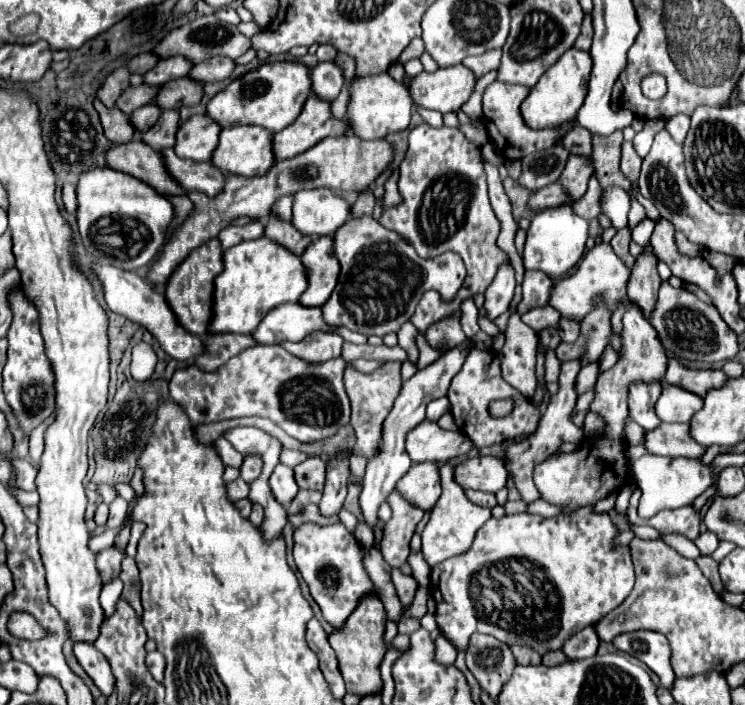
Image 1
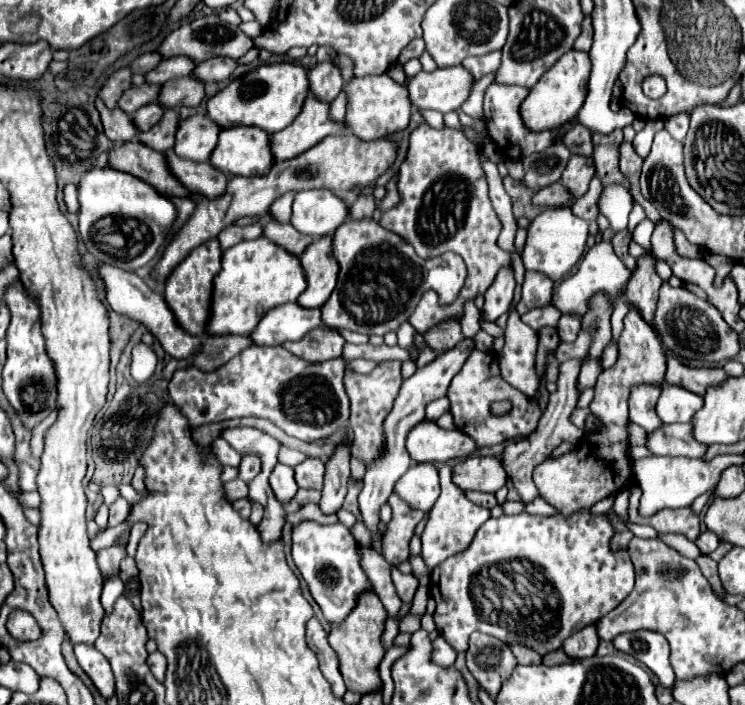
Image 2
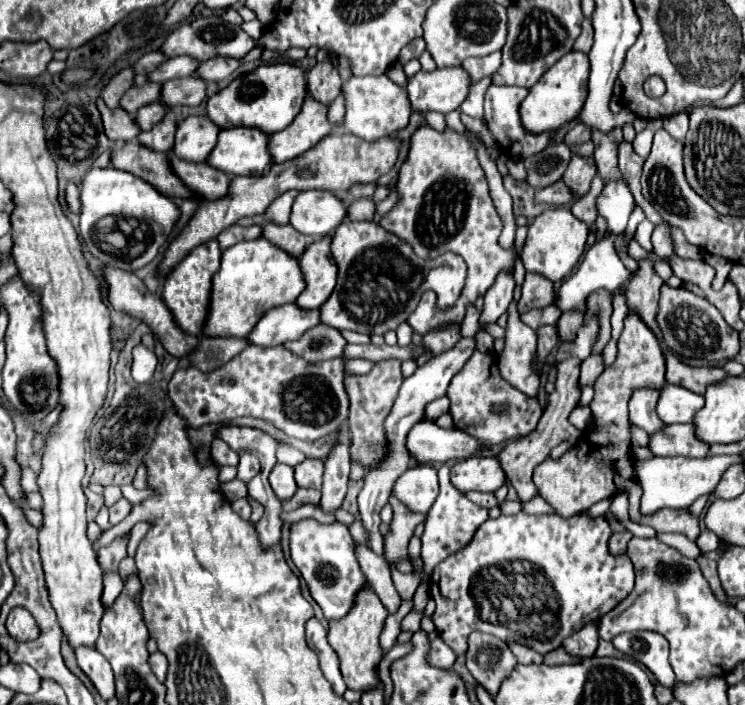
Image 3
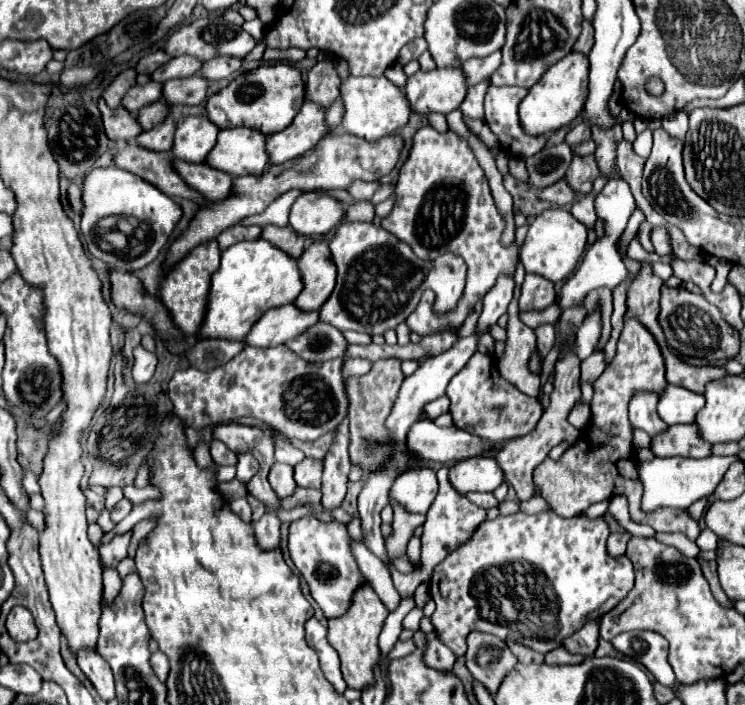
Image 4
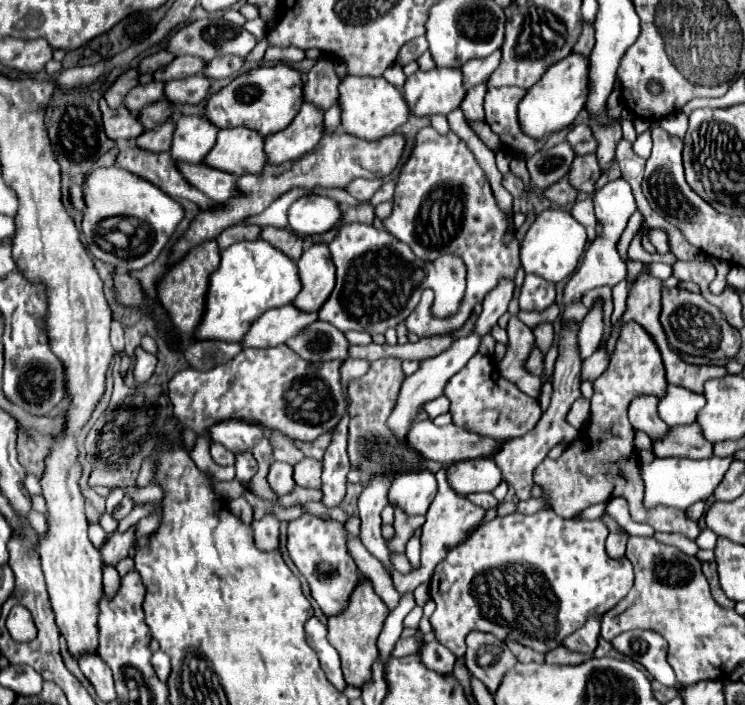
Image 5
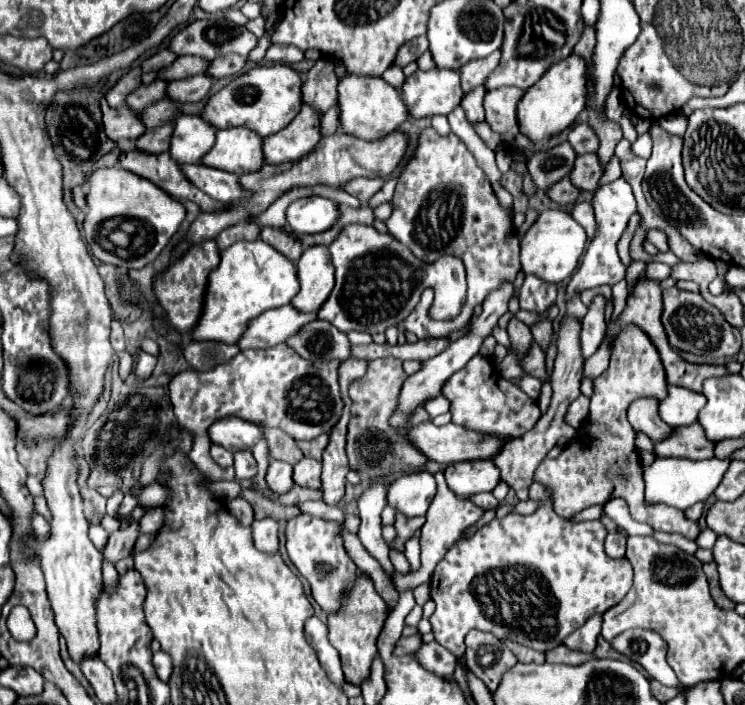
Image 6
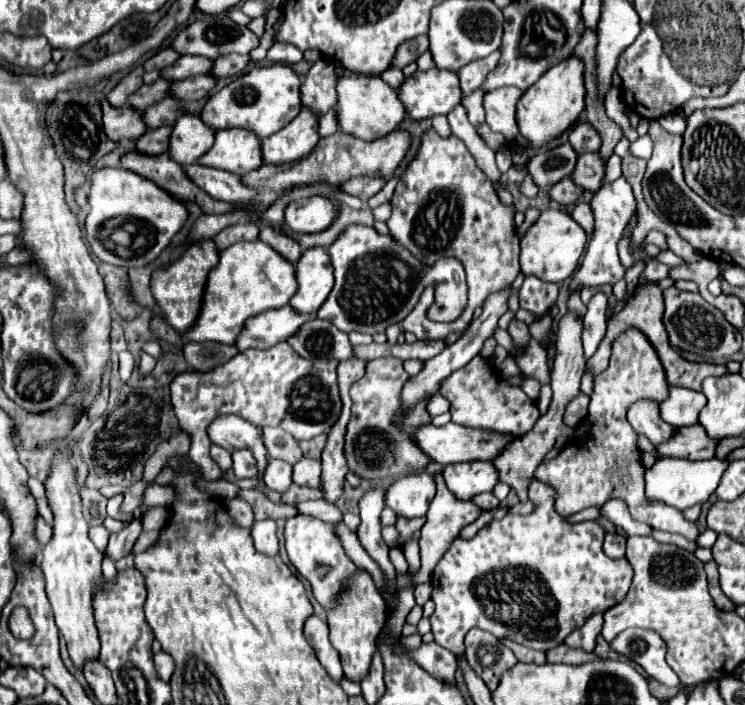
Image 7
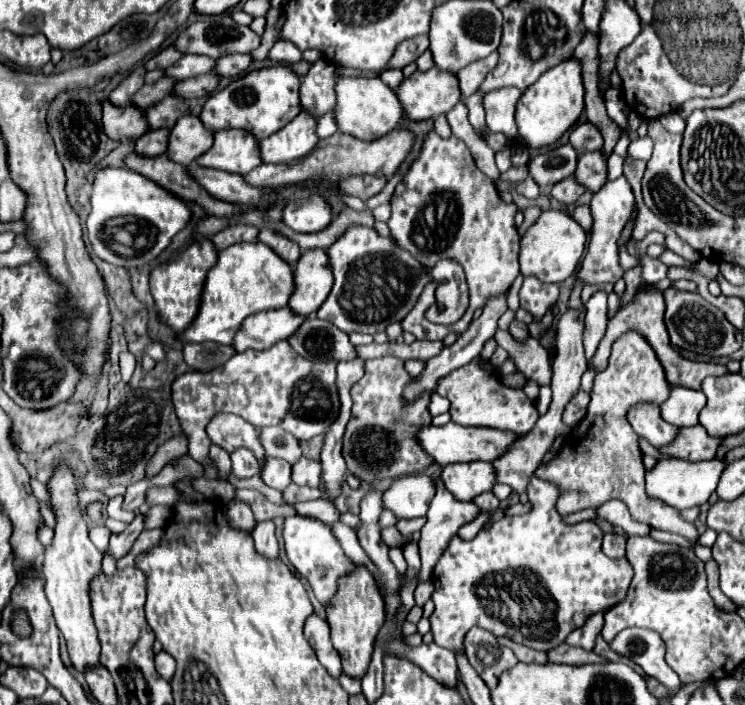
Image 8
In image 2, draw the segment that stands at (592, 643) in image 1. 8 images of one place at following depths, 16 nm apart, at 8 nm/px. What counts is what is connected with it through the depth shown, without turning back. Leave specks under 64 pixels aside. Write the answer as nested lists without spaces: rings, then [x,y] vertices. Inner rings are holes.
[[[590,624],[588,628],[582,628],[580,632],[572,634],[568,640],[564,640],[564,652],[572,658],[590,658],[598,648],[598,632],[596,626]]]

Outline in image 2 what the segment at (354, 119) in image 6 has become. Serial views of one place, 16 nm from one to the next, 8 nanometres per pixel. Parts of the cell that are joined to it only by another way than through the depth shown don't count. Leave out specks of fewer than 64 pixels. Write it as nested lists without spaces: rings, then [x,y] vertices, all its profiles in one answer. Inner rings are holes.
[[[386,74],[380,76],[364,76],[364,78],[350,78],[344,84],[346,92],[346,118],[344,130],[356,134],[362,140],[378,140],[390,136],[398,130],[404,130],[410,122],[412,104],[408,98],[408,90],[396,84]]]

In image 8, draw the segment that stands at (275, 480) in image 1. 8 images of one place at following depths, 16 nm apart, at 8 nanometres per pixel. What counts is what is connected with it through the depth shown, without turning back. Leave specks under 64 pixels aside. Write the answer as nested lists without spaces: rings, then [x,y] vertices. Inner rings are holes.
[[[266,456],[264,458],[264,468],[262,468],[262,480],[276,488],[276,490],[284,490],[292,480],[290,480],[290,464],[286,460],[274,458],[274,456]]]

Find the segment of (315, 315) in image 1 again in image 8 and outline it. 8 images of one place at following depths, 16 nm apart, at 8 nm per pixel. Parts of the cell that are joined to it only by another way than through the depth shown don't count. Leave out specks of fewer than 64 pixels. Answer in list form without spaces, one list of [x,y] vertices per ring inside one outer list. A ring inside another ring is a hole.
[[[286,306],[278,310],[264,310],[256,316],[248,316],[244,324],[240,326],[240,332],[236,332],[232,340],[232,348],[236,352],[244,352],[248,348],[252,350],[266,350],[274,342],[288,338],[296,328],[304,322],[304,316],[296,316]]]

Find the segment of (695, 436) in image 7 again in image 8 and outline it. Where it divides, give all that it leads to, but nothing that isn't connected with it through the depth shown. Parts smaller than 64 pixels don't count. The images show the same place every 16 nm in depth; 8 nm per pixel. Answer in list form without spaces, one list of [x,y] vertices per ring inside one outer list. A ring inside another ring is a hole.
[[[700,424],[690,428],[680,428],[680,434],[676,440],[662,448],[662,452],[672,454],[674,458],[700,462],[700,460],[714,460],[718,454],[718,448],[722,446],[722,440],[716,440],[716,436],[708,436]]]

